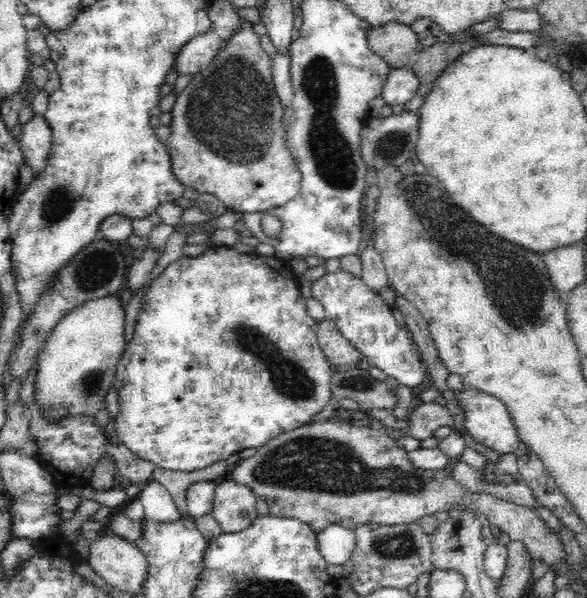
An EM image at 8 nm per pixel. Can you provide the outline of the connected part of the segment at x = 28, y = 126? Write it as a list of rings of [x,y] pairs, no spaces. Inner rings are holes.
[[[34,115],[23,124],[20,145],[25,164],[40,173],[51,148],[52,131],[43,115]]]

